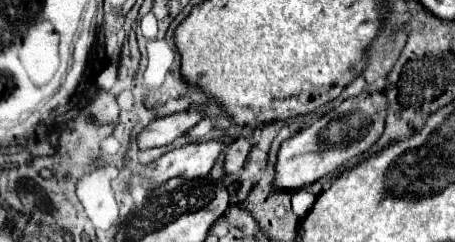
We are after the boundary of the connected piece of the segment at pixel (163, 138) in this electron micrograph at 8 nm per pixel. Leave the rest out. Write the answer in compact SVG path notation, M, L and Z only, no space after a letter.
M187 108L183 112L157 118L139 134L137 146L141 150L147 150L147 148L171 144L175 138L185 134L189 128L193 128L201 118L203 118L203 110L199 108Z

